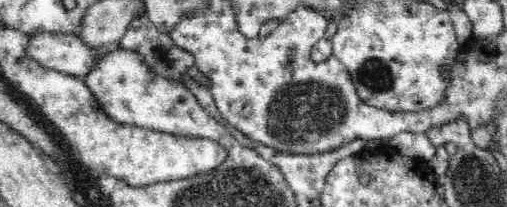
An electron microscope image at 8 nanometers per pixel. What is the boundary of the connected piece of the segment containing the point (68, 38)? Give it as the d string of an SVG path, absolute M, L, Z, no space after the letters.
M40 31L31 35L25 53L46 69L83 77L95 67L103 48L88 47L76 33Z

